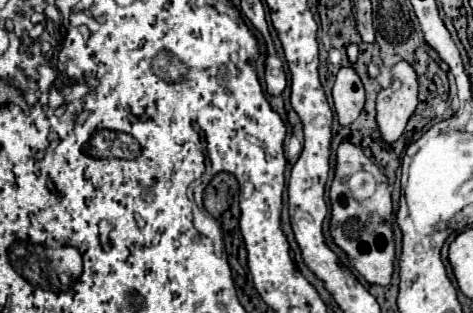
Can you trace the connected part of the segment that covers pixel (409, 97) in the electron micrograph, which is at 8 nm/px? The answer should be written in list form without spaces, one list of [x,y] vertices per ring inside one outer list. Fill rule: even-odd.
[[[408,62],[394,66],[396,86],[388,88],[376,100],[376,122],[386,142],[396,142],[418,106],[418,76]]]

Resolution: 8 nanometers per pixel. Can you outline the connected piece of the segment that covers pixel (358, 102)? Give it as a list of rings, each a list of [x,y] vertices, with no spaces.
[[[352,66],[340,68],[334,88],[332,88],[332,98],[334,98],[338,122],[342,126],[352,124],[364,110],[364,98],[366,98],[364,86]]]

